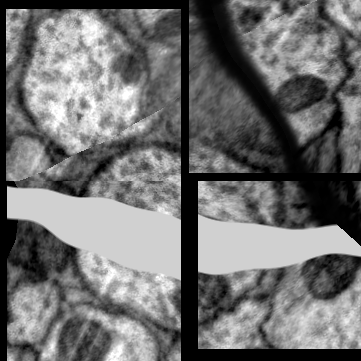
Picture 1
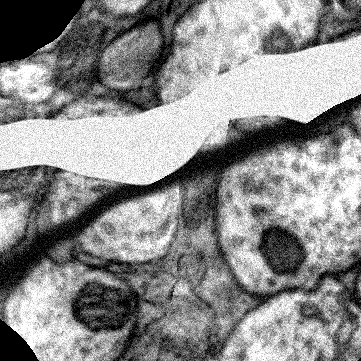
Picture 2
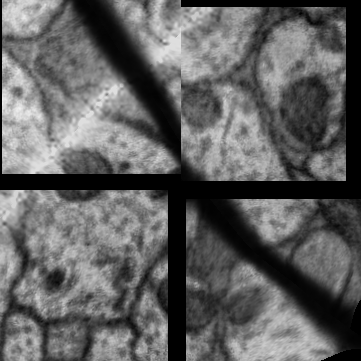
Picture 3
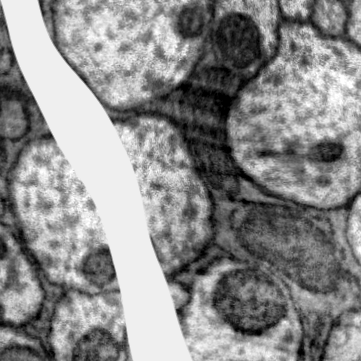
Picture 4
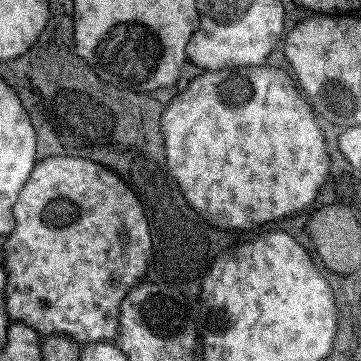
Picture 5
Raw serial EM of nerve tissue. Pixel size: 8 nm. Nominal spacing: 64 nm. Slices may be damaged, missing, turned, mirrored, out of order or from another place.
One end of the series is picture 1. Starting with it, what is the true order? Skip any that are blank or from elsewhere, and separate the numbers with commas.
1, 2, 3, 5, 4

